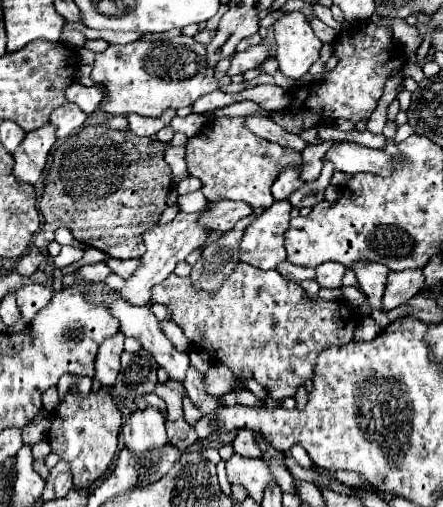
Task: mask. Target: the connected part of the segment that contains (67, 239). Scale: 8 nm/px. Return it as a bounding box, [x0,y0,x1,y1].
[55,229,85,249]

